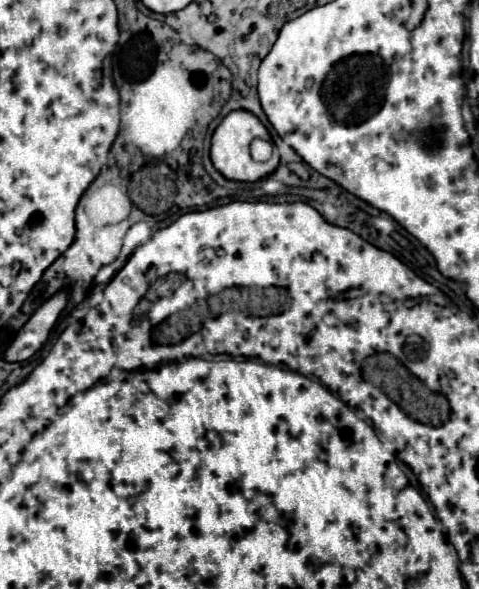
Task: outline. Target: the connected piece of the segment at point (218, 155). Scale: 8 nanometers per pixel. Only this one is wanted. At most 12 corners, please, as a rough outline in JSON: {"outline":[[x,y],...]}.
{"outline":[[245,109],[231,111],[211,139],[211,161],[227,179],[259,181],[279,153],[257,163],[251,141],[271,139]]}

